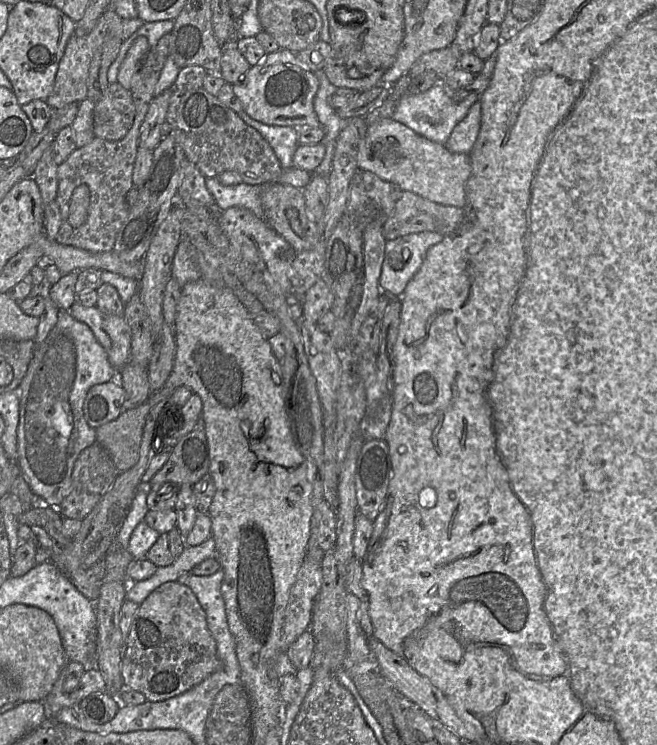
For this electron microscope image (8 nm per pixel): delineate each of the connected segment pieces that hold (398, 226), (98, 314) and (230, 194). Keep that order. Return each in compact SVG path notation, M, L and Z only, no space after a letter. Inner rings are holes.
M403 191L383 224L383 235L386 240L424 231L448 236L459 228L463 218L463 208L445 206L413 192Z
M78 301L68 311L91 328L117 370L131 361L131 330L123 315L109 315L96 306L83 306Z
M208 177L206 187L221 211L239 206L249 209L259 218L264 218L261 204L262 185L240 183L235 186L224 186L217 177Z

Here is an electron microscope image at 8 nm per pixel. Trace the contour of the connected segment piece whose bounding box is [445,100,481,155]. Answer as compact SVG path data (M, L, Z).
M476 101L469 109L466 117L453 129L446 147L453 153L470 155L480 131L481 103Z

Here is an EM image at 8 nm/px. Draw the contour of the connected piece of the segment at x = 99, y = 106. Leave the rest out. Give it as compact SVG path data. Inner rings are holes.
M118 81L109 83L93 109L93 133L102 139L120 140L130 130L134 117L131 91Z

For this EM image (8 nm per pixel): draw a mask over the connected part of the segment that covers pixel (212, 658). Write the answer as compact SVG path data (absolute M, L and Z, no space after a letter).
M169 581L138 605L123 641L121 675L125 688L141 692L147 701L162 701L188 691L220 667L206 613L191 588Z

